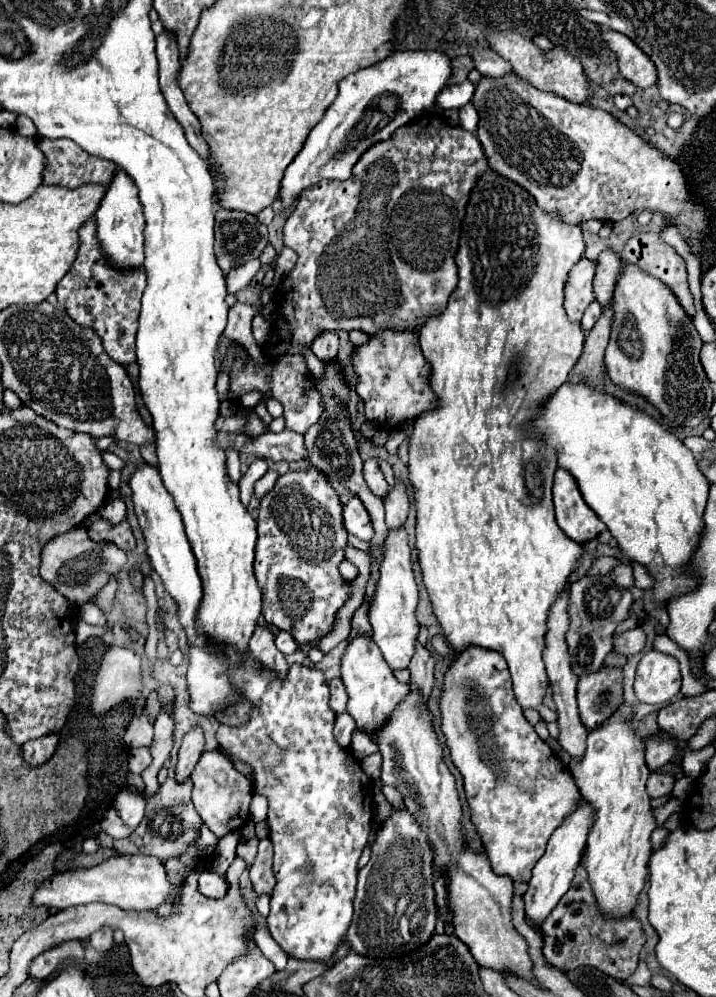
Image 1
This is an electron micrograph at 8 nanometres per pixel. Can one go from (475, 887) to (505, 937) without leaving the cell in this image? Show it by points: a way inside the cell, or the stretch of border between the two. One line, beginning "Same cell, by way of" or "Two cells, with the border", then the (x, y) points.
Same cell, by way of (487, 917), (502, 933)

